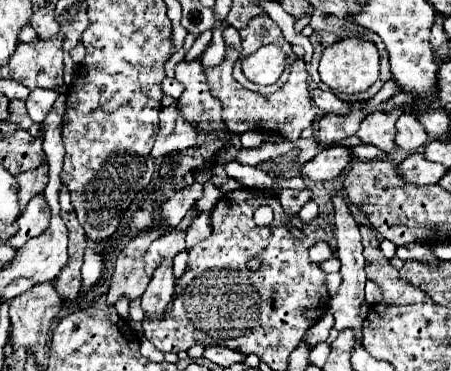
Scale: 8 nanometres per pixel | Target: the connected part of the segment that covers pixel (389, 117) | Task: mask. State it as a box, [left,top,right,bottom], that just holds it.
[357,108,403,152]

